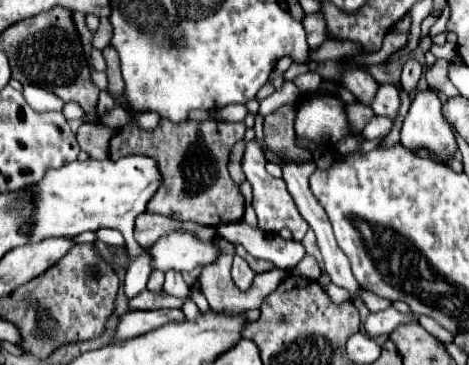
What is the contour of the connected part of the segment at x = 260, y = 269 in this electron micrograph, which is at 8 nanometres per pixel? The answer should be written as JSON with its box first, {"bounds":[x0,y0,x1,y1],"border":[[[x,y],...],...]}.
{"bounds":[236,245,274,273],"border":[[[240,245],[236,247],[236,253],[240,255],[240,257],[244,257],[246,261],[248,261],[248,265],[256,271],[256,273],[264,273],[264,271],[270,271],[274,265],[270,263],[270,261],[260,261],[260,259],[254,259],[246,249],[240,249]]]}

